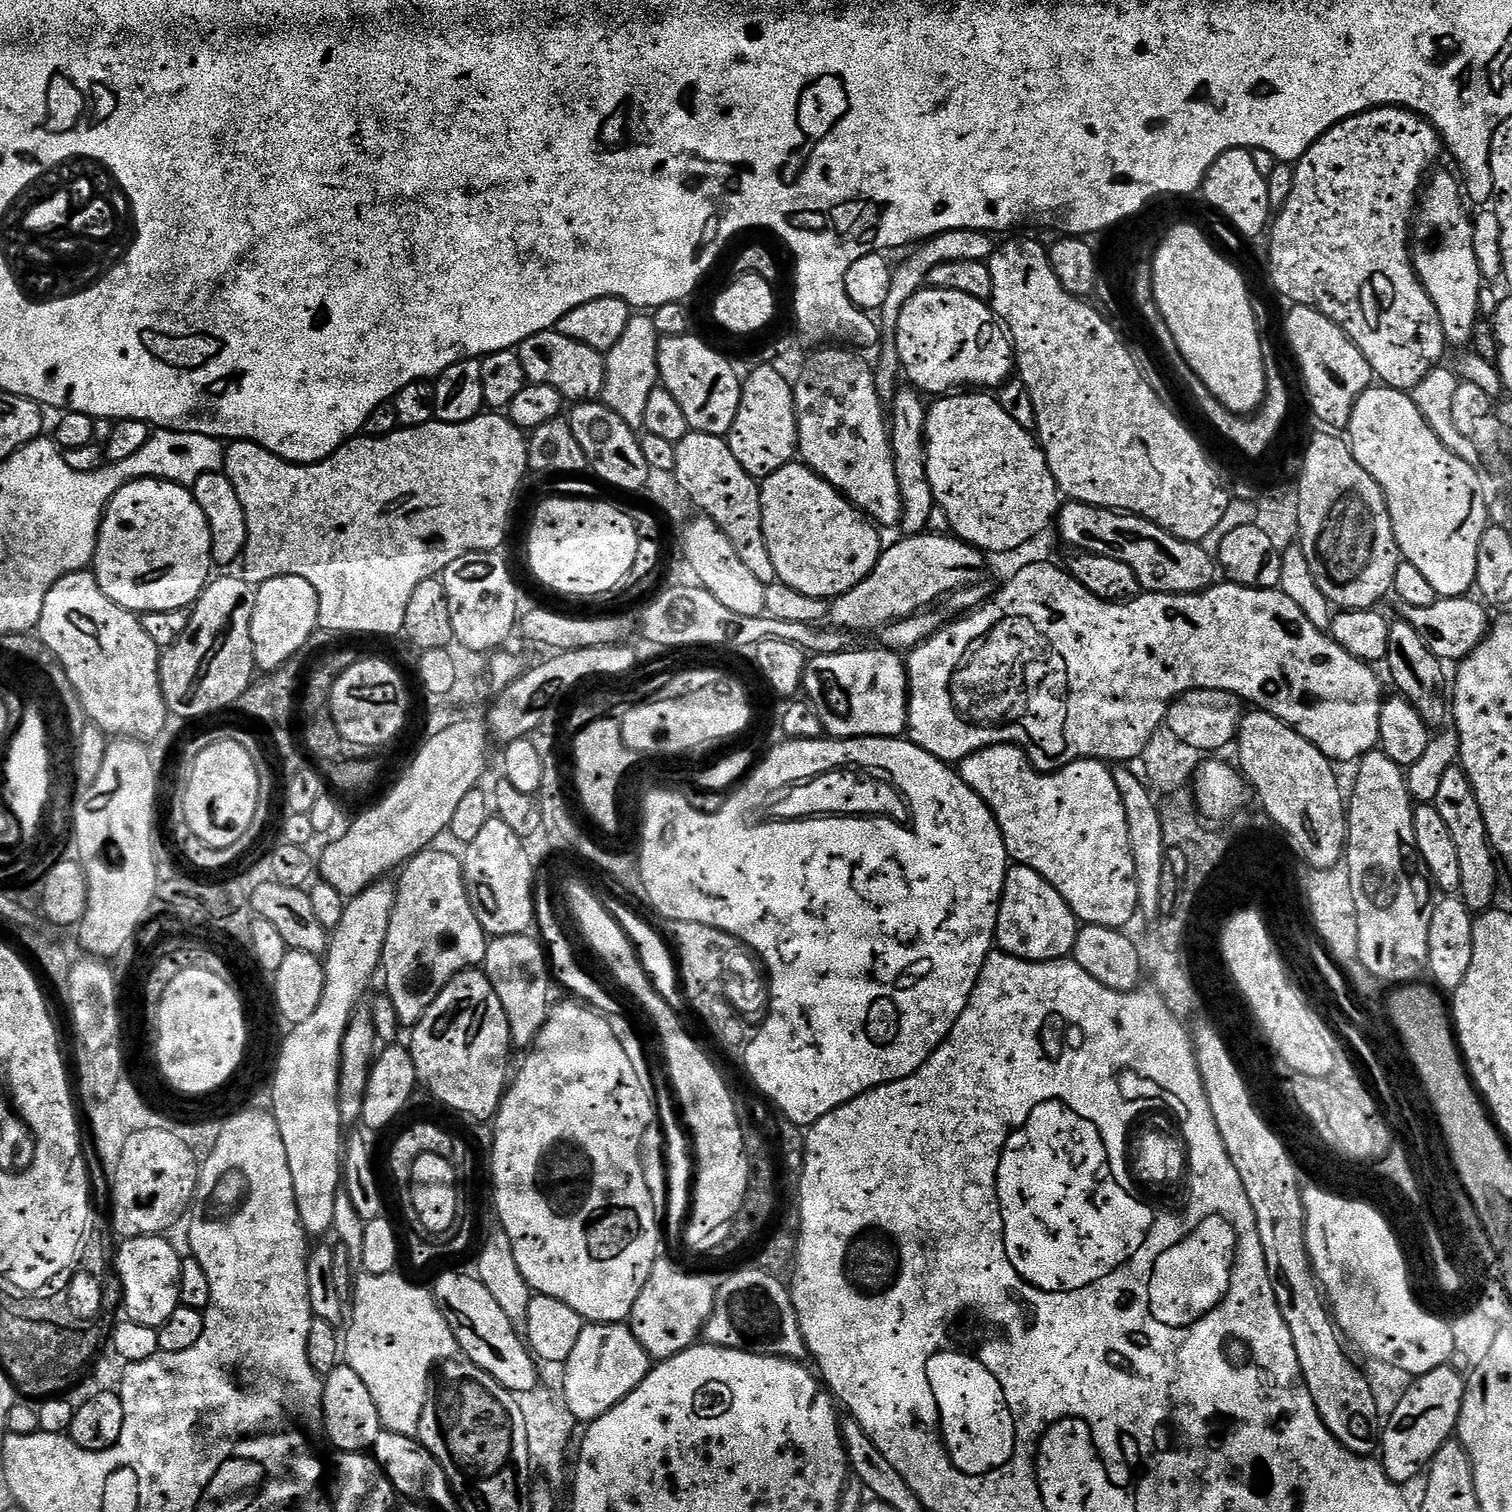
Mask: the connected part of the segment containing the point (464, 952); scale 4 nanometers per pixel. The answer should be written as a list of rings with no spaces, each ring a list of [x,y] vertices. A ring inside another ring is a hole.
[[[427,848],[417,852],[403,865],[396,888],[396,901],[390,914],[390,930],[386,930],[384,953],[380,959],[383,991],[394,1002],[401,1025],[414,1026],[430,1010],[434,998],[460,972],[476,970],[483,965],[490,937],[482,930],[478,914],[474,914],[472,899],[468,897],[468,883],[464,880],[464,866],[459,855],[444,850]]]

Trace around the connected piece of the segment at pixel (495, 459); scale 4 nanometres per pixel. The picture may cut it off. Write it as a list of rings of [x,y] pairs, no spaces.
[[[481,414],[470,422],[444,424],[441,420],[431,420],[417,428],[399,427],[389,436],[365,436],[363,434],[347,440],[327,460],[316,464],[292,464],[288,460],[275,456],[262,446],[249,440],[233,440],[224,449],[224,475],[230,478],[234,490],[238,490],[238,502],[246,510],[246,546],[244,547],[244,569],[242,577],[253,586],[259,586],[270,578],[293,576],[306,578],[318,594],[320,603],[319,627],[328,632],[369,632],[372,636],[392,636],[403,633],[406,606],[410,606],[410,597],[414,594],[418,582],[426,582],[437,574],[443,573],[444,565],[455,562],[462,554],[471,552],[494,552],[503,549],[504,535],[508,532],[508,515],[512,512],[512,503],[516,500],[516,491],[520,488],[520,479],[528,467],[528,442],[525,433],[512,424],[507,415],[488,416]]]

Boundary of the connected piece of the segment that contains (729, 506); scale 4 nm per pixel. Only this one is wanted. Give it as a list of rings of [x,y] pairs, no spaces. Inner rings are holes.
[[[689,431],[676,446],[678,462],[675,475],[681,490],[693,505],[701,508],[703,515],[712,520],[730,538],[738,550],[738,558],[754,573],[754,578],[764,585],[776,581],[774,561],[766,550],[766,538],[762,530],[762,506],[760,505],[760,484],[757,477],[742,470],[742,462],[734,458],[727,439],[714,434]]]

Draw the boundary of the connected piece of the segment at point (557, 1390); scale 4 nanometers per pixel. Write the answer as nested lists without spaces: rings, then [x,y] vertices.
[[[542,1362],[539,1365],[541,1375],[548,1376],[550,1374],[550,1384],[548,1388],[545,1386],[538,1386],[530,1391],[515,1392],[514,1402],[518,1403],[518,1408],[522,1410],[522,1418],[525,1419],[527,1446],[530,1448],[530,1458],[533,1467],[544,1472],[543,1477],[548,1484],[558,1486],[566,1480],[566,1452],[574,1432],[574,1428],[578,1426],[577,1420],[574,1419],[573,1414],[570,1413],[569,1404],[564,1396],[564,1380],[566,1376],[565,1364],[562,1362]]]

